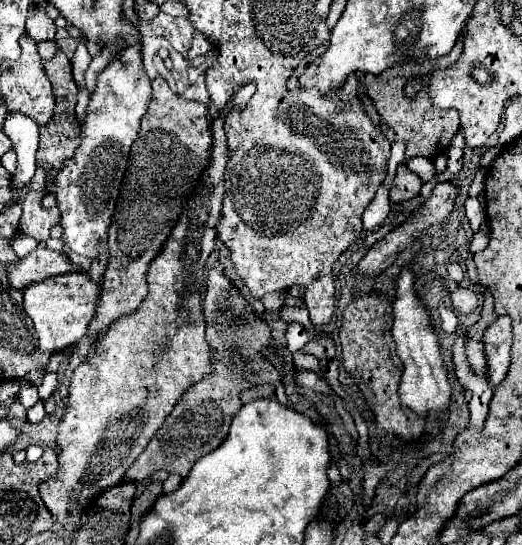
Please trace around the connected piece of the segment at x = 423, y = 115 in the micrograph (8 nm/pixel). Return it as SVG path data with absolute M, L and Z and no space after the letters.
M463 36L457 40L457 44L453 46L453 50L445 58L437 58L437 60L431 60L427 64L423 64L423 60L409 60L409 62L403 62L399 66L387 68L385 72L381 72L377 76L365 74L363 80L359 80L365 86L365 92L371 98L377 114L381 116L381 122L387 124L389 128L393 128L395 140L405 142L405 146L407 146L405 148L405 160L411 160L415 156L423 156L427 160L433 160L435 156L445 154L447 148L449 148L449 144L451 144L451 140L453 140L453 136L459 132L461 122L456 110L439 110L430 105L431 101L425 100L425 98L409 100L403 94L403 86L415 74L425 74L427 70L437 68L437 66L451 66L453 62L457 62L461 50L463 50Z

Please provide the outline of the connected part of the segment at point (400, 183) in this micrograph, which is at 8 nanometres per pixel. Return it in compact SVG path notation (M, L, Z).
M399 164L393 184L389 188L389 200L391 202L403 202L403 200L411 200L413 196L419 194L421 188L421 180L417 174L413 174L407 164Z

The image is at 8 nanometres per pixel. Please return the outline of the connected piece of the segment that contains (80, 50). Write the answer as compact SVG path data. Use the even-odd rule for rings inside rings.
M79 38L79 46L77 46L77 52L75 52L75 58L73 58L73 78L77 82L79 88L85 88L85 82L83 82L83 74L87 70L91 62L91 56L87 54L87 48L85 48L85 42Z

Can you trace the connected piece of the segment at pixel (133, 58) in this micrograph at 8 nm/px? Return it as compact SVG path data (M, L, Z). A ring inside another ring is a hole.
M129 46L119 60L111 62L97 78L97 88L95 92L89 96L89 104L87 104L87 114L85 120L81 122L81 144L75 150L75 156L65 160L65 166L53 176L47 178L47 192L55 194L57 198L57 208L61 210L61 228L63 228L63 236L61 240L65 242L65 246L71 252L77 252L81 256L87 256L91 260L99 258L99 250L97 244L103 244L109 232L109 222L115 210L115 202L117 202L117 194L121 188L121 180L125 176L127 170L127 160L129 160L129 150L131 144L137 138L139 132L139 120L141 116L147 112L147 104L151 100L151 82L143 72L143 62L139 56L139 46Z

